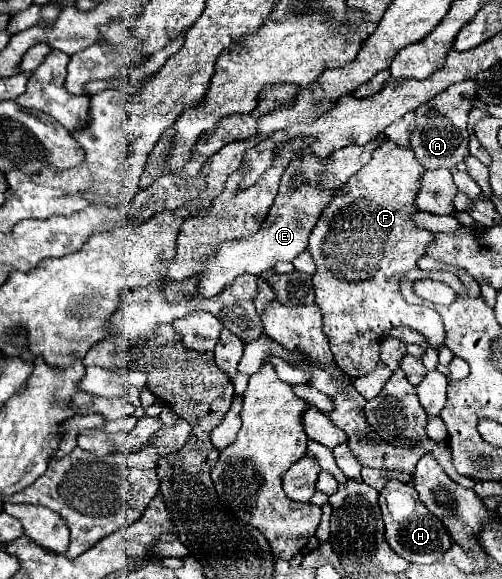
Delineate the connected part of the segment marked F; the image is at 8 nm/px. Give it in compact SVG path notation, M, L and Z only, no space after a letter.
M383 141L373 151L373 159L345 183L335 199L323 209L317 225L309 235L307 251L313 255L317 271L313 275L315 303L323 313L323 331L329 337L329 347L333 351L337 367L351 379L359 379L375 369L379 363L379 345L383 335L393 327L413 327L439 349L445 339L443 319L429 305L409 305L399 289L403 273L417 267L417 261L425 255L427 245L433 241L433 233L419 229L413 221L415 197L421 189L421 177L425 169L419 165L411 147L399 147L393 141Z

